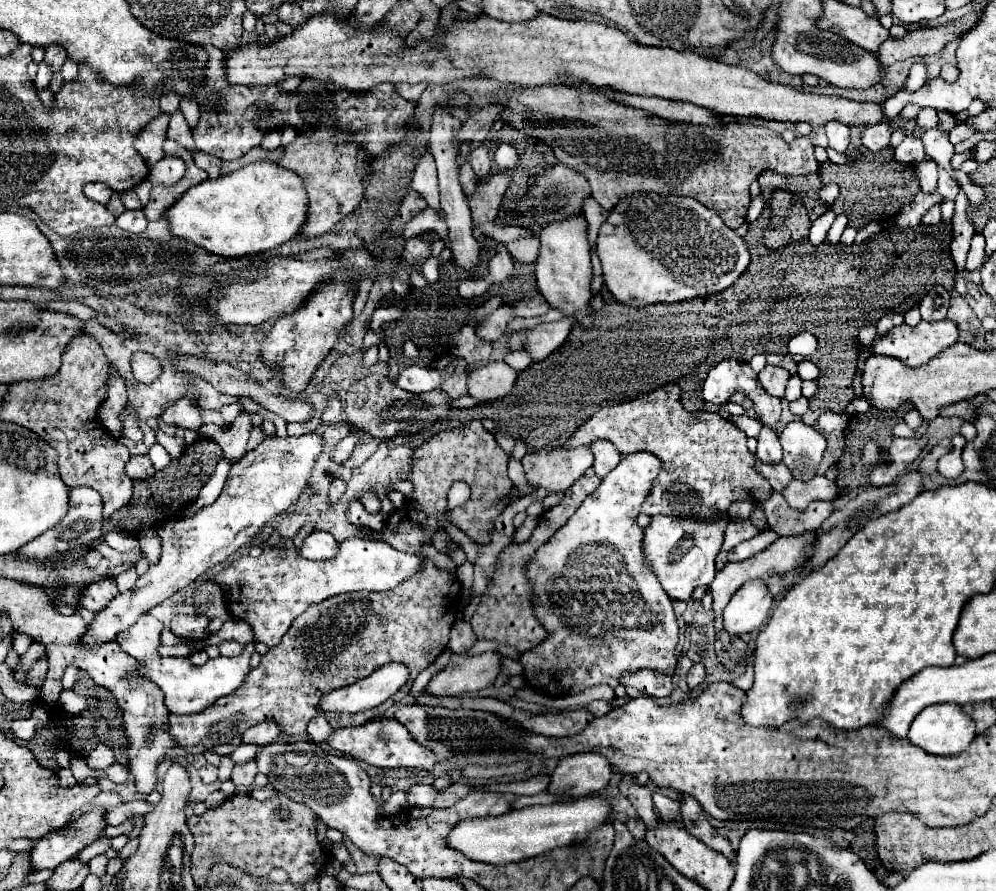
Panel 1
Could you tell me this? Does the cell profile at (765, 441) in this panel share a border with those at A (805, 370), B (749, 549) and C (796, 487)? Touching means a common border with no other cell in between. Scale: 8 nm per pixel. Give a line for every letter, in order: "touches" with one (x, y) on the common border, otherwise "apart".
A: apart
B: apart
C: apart

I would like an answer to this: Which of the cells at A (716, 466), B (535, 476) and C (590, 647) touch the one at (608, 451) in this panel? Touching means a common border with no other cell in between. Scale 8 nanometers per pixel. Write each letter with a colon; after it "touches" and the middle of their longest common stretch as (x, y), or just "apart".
A: touches (608, 440)
B: touches (592, 454)
C: touches (614, 467)

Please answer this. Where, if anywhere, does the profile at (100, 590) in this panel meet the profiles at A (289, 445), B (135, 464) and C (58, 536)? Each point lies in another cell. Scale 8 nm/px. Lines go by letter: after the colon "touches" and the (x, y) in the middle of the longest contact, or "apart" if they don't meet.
A: touches (107, 602)
B: apart
C: apart

